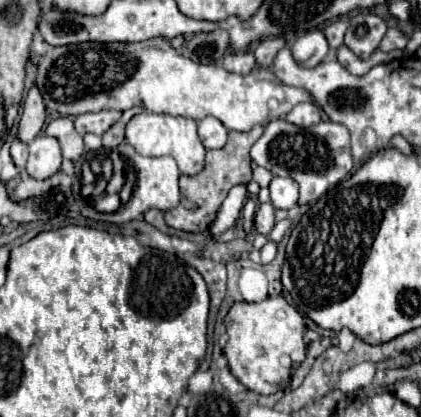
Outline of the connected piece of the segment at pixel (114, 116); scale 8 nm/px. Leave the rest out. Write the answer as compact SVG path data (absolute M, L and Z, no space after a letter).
M100 110L100 112L90 112L74 118L74 128L78 134L104 134L118 118L122 112L118 110Z

